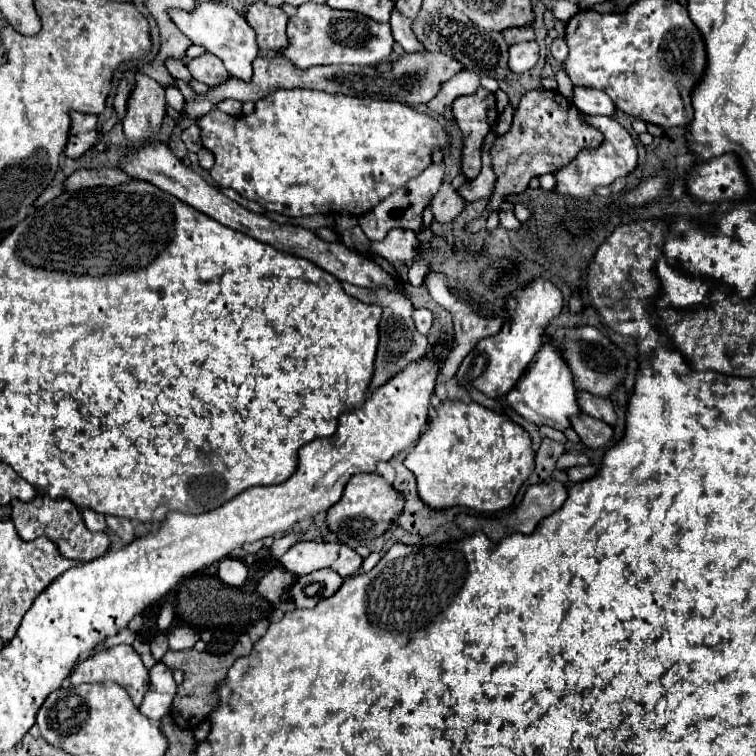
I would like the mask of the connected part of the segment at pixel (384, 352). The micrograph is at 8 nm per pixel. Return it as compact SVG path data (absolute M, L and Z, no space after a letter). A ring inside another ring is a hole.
M347 282L341 284L343 290L347 294L351 294L353 298L359 298L361 302L375 302L375 304L381 304L383 306L383 320L379 324L379 334L381 334L381 340L379 340L379 350L377 350L377 360L375 360L375 376L373 376L373 382L371 382L371 388L379 388L381 384L385 384L391 376L395 376L399 370L403 370L407 364L419 360L425 352L427 352L427 338L423 334L419 334L415 330L415 324L413 324L413 304L409 298L397 294L397 292L391 292L387 288L379 288L379 290L369 290L369 288L359 288L359 286L351 286Z

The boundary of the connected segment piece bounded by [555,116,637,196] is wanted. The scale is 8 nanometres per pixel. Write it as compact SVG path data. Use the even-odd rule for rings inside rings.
M585 116L585 120L603 132L605 140L597 150L583 150L575 160L555 172L557 176L557 192L573 194L573 196L591 196L595 186L609 186L617 178L629 174L637 166L637 146L631 134L609 116Z

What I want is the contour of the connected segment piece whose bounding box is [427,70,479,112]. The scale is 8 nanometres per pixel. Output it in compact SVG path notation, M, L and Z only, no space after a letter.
M463 70L455 74L451 80L441 84L439 94L427 104L433 112L443 112L447 106L453 104L457 96L469 95L471 92L477 92L479 88L479 76L471 70Z

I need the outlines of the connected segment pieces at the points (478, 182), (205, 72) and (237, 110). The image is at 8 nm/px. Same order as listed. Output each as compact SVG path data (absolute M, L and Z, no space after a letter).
M491 130L487 136L485 136L485 142L482 146L482 170L481 174L471 180L471 182L465 182L461 188L459 188L459 194L467 200L467 202L475 202L475 200L481 200L481 198L487 198L493 194L493 188L495 188L495 172L491 167L490 150L495 142L495 132Z
M205 52L205 54L199 56L199 58L189 60L187 66L189 66L189 72L193 74L193 78L195 78L197 82L207 84L209 88L213 88L215 84L223 84L223 82L227 82L227 78L229 78L229 74L227 74L223 62L221 62L217 56L209 54L209 52Z
M227 98L227 100L221 100L217 104L217 110L223 110L225 114L231 114L231 116L239 116L241 114L241 102Z

